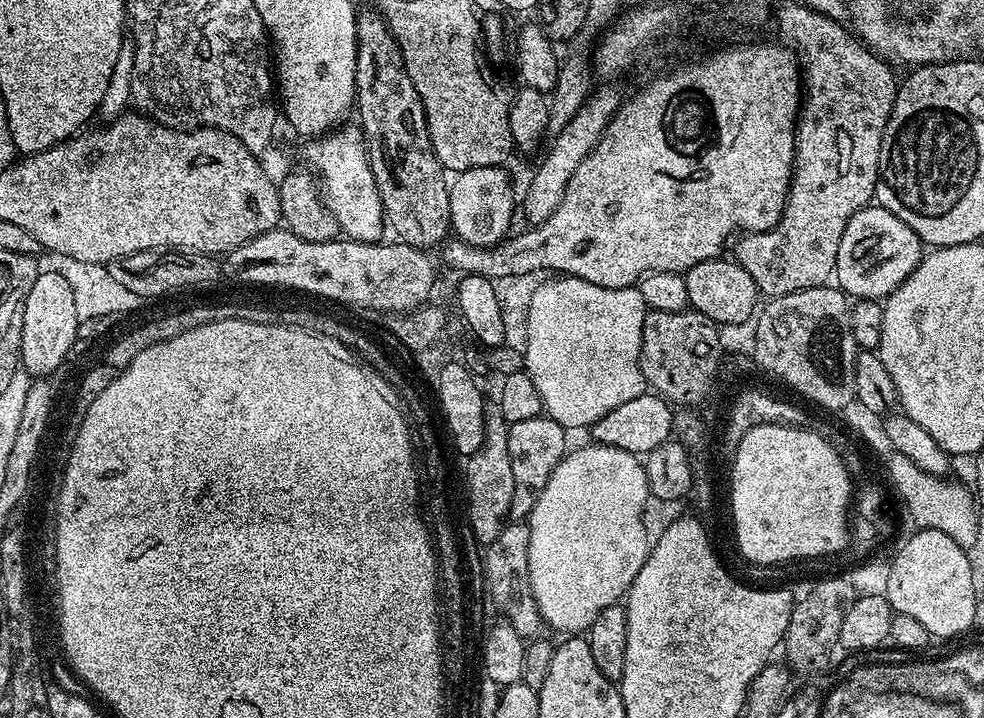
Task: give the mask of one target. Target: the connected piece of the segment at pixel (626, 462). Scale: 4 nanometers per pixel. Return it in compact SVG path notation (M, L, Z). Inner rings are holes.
M588 442L585 448L580 448L577 452L569 451L561 460L560 465L550 474L550 482L546 482L546 490L538 494L538 502L534 502L534 510L527 518L527 525L530 534L529 544L529 586L532 588L533 596L537 600L538 610L540 611L543 623L549 628L557 628L560 634L580 634L583 633L598 618L602 610L611 604L619 604L627 597L628 587L638 578L638 570L648 557L650 547L650 535L644 529L644 507L650 501L648 491L648 479L641 457L634 452L618 450L614 446L606 446L595 442Z

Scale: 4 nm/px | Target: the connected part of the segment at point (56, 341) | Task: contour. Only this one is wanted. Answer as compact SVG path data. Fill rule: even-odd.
M40 272L34 286L30 286L30 294L26 294L26 306L22 318L22 346L20 347L20 362L23 371L36 378L53 375L56 368L72 352L77 343L76 327L81 327L82 321L74 310L74 290L66 283L62 274ZM36 296L42 296L42 324L36 324Z

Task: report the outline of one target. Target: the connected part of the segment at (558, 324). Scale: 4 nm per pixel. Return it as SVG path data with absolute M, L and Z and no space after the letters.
M557 275L537 283L528 307L528 336L522 343L524 371L542 394L544 412L557 420L565 430L596 424L598 418L610 414L614 406L645 395L646 383L640 372L640 347L646 305L639 287L607 288L594 286L577 276Z

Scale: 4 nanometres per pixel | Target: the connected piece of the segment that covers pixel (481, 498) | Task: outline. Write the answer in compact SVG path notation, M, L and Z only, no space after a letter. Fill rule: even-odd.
M494 400L487 401L484 405L482 446L472 452L464 467L466 512L475 540L482 546L496 540L509 523L510 501L514 494L514 474L511 473L508 426L499 403Z

